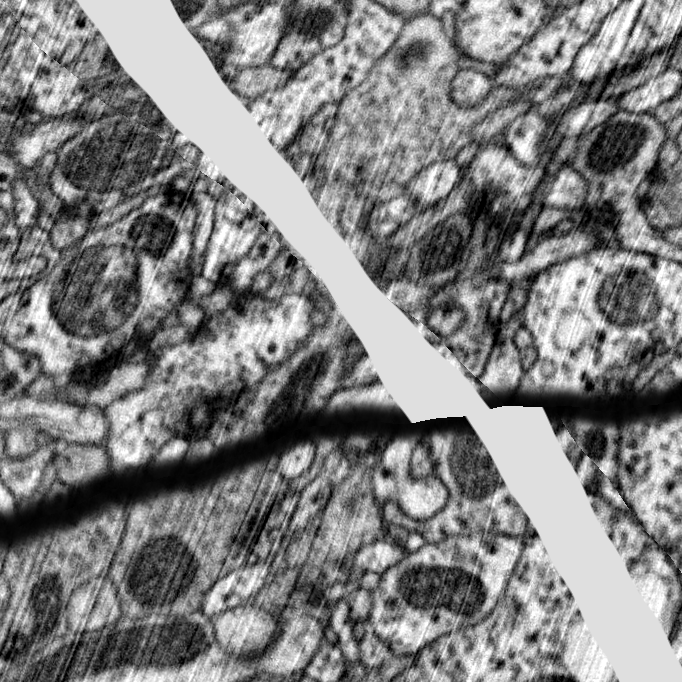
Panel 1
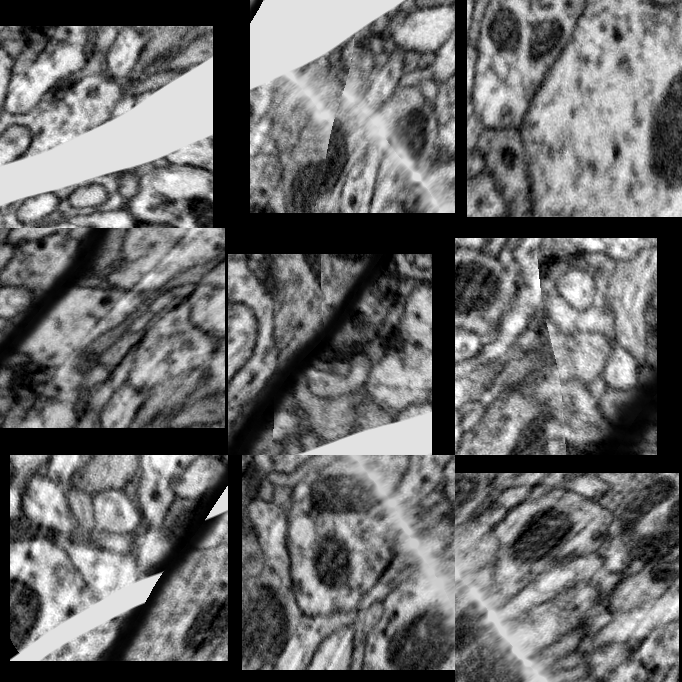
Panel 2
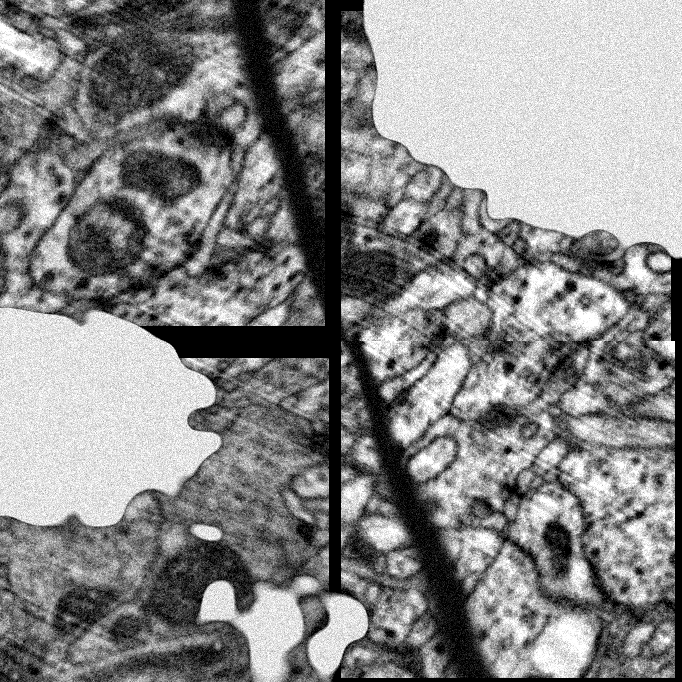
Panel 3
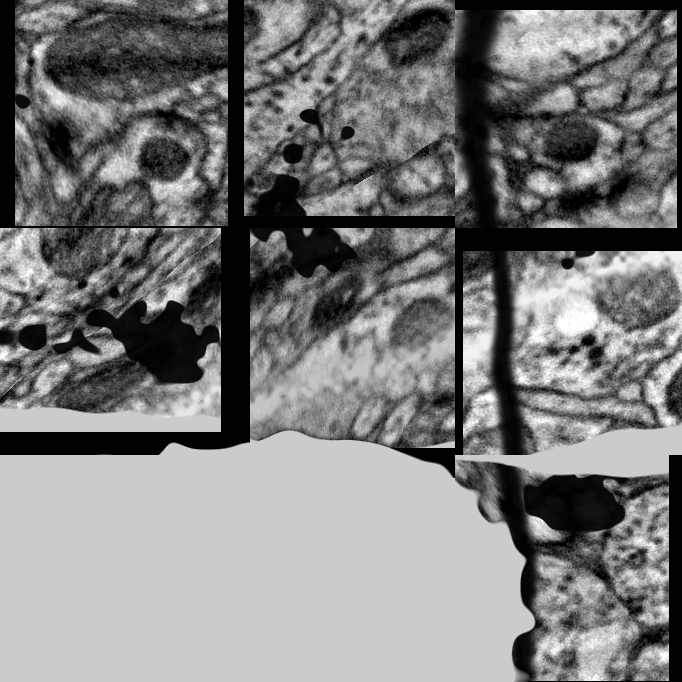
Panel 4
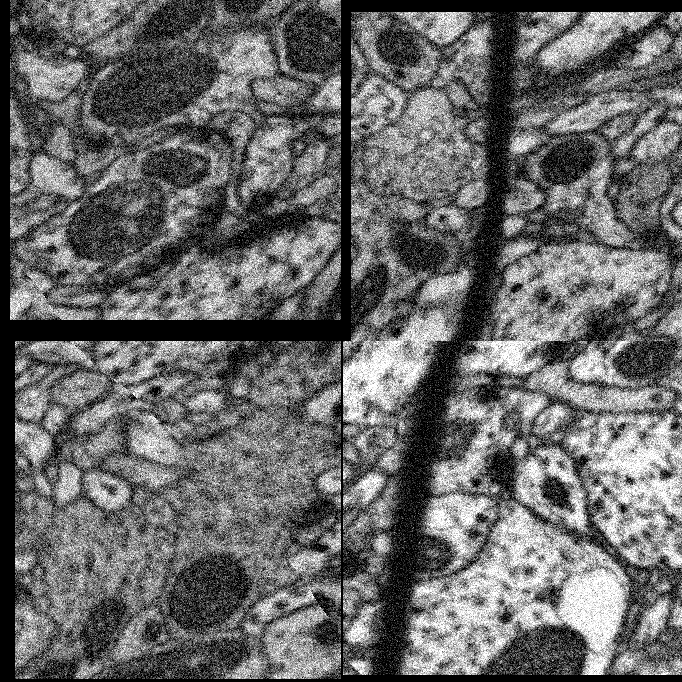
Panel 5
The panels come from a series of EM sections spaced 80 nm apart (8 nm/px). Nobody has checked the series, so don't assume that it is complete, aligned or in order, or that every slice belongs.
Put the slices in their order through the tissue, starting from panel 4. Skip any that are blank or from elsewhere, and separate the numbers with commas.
4, 1, 5, 3, 2

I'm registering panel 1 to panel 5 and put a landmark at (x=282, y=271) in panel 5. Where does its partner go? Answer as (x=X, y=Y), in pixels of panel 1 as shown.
(x=246, y=359)

